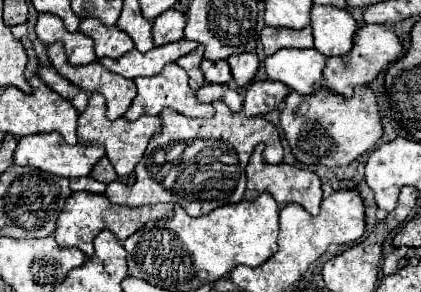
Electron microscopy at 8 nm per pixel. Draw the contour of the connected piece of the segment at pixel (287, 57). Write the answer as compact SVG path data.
M279 50L265 58L265 70L271 80L283 82L299 94L315 94L323 82L327 56L311 50Z

